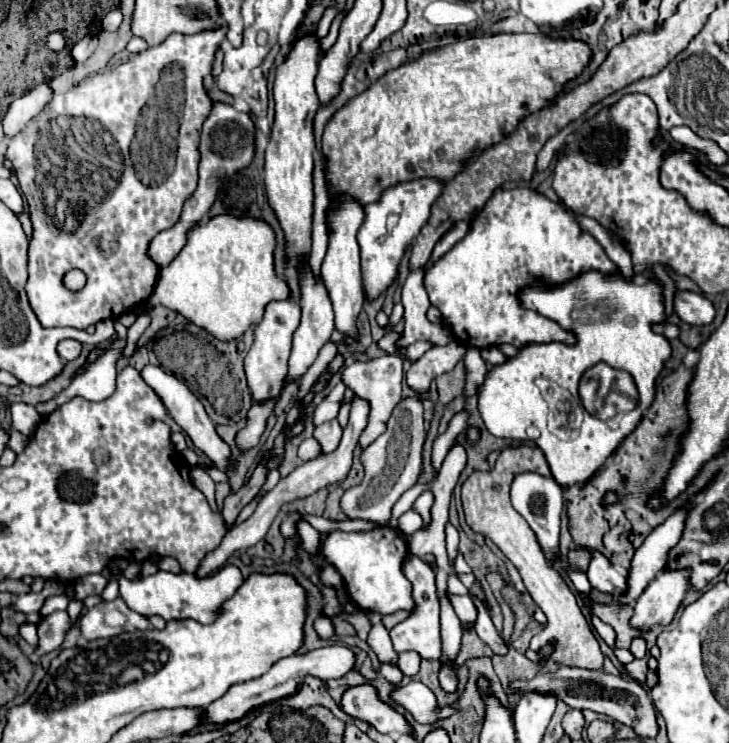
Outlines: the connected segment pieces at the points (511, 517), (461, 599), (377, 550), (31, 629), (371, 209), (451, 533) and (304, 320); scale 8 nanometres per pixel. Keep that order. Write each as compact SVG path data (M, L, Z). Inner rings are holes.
M518 446L518 448L504 448L498 456L496 466L490 472L474 472L462 486L462 506L468 526L490 538L504 554L506 558L518 568L526 590L530 592L532 600L540 606L540 610L546 614L548 622L544 624L544 630L530 640L530 648L538 650L546 642L556 640L552 660L562 666L578 666L578 668L592 668L600 670L604 664L604 656L600 652L600 646L596 638L592 636L592 630L586 624L586 618L576 604L576 596L568 590L568 584L560 576L556 568L542 556L542 550L536 542L536 536L528 522L514 510L510 504L510 486L516 478L516 474L522 472L536 472L540 476L550 476L548 462L540 448L536 446Z
M450 592L446 596L448 596L452 608L461 608L461 611L471 611L471 622L474 622L478 612L474 604L472 604L470 596L456 596L456 594L450 594Z
M378 526L370 532L330 532L322 552L344 578L346 592L358 608L392 614L396 610L410 610L414 606L410 596L410 582L402 574L402 562L408 548L398 530Z
M28 620L24 624L20 624L20 636L30 644L30 646L36 646L38 642L38 636L36 636L36 626Z
M418 178L418 180L402 182L402 184L388 188L382 194L380 202L364 206L366 218L364 218L362 228L358 230L358 242L360 242L360 254L362 254L364 290L370 300L374 300L380 292L384 292L396 278L398 264L402 260L406 246L412 244L412 240L418 236L420 228L426 224L426 220L430 216L430 206L442 194L442 188L444 188L444 184L438 178ZM390 214L398 214L400 220L392 232L386 232L386 220ZM380 238L384 238L384 242L378 242Z
M448 522L446 526L446 546L448 546L448 562L454 566L454 560L458 556L458 530Z
M300 256L296 270L298 270L298 288L300 288L302 318L300 318L300 326L294 332L294 344L292 344L292 356L290 356L290 372L288 372L286 382L292 380L292 378L296 378L296 380L302 378L302 374L316 360L320 348L330 340L330 334L334 332L334 312L332 312L332 302L330 302L330 296L326 292L324 280L312 272L308 256Z

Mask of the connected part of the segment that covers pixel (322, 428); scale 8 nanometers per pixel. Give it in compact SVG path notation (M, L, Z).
M330 420L330 422L326 422L326 424L316 426L314 438L316 438L318 444L320 444L320 454L322 454L322 456L334 452L334 450L338 448L340 438L342 438L342 428L340 428L338 420Z

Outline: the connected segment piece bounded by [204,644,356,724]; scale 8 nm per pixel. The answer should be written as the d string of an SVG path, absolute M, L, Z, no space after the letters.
M332 644L332 646L312 650L312 652L306 652L306 654L294 654L294 656L282 658L266 674L262 674L254 680L248 680L248 682L234 684L224 696L220 696L212 704L208 704L206 714L204 714L206 724L226 724L226 722L232 722L232 720L240 720L244 714L248 714L250 710L254 710L262 704L268 704L268 702L280 700L284 696L290 696L296 688L296 678L298 676L308 676L310 674L310 676L316 676L320 680L342 678L350 670L354 670L354 664L356 664L356 654L348 646L342 646L342 644Z

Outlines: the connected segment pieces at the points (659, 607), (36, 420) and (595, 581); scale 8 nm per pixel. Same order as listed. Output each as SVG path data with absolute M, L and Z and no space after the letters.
M690 568L664 570L658 574L636 600L636 614L630 624L638 630L648 630L656 624L668 624L674 618L686 590L690 588L688 580Z
M22 402L12 404L10 412L12 412L12 424L16 424L16 430L22 432L24 436L32 436L36 430L36 424L40 424L42 420L42 416L36 412L34 406L28 406Z
M590 550L590 564L586 574L594 588L612 596L618 596L626 588L626 578L620 572L616 572L610 560L598 550Z

